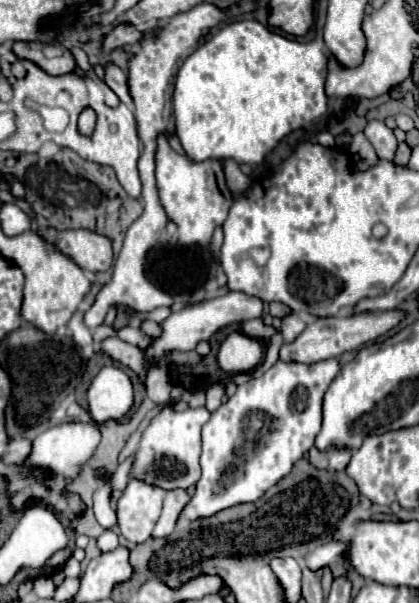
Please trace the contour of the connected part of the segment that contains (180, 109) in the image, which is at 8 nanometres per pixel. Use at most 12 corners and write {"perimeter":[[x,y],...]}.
{"perimeter":[[257,20],[179,68],[191,160],[261,164],[327,110],[328,51]]}

